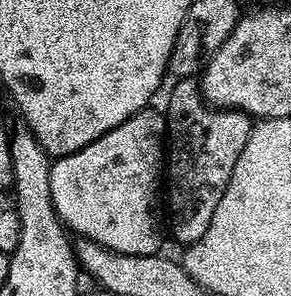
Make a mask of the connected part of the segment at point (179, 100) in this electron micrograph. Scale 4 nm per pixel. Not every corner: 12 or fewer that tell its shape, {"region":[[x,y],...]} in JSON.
{"region":[[194,78],[165,106],[165,215],[205,237],[253,119]]}

